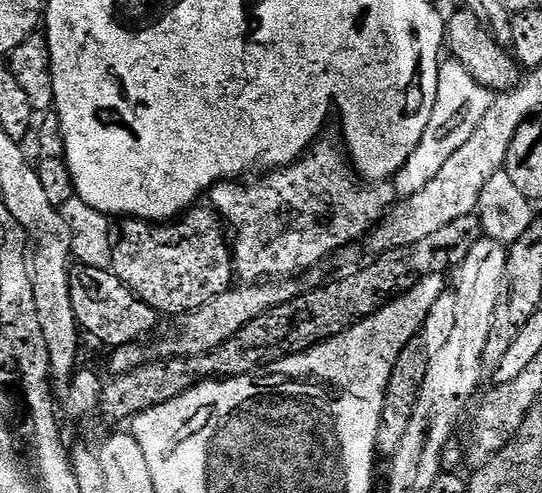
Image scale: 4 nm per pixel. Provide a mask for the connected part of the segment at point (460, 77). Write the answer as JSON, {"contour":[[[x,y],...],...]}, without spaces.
{"contour":[[[446,59],[439,64],[436,107],[432,111],[428,131],[424,133],[424,139],[406,161],[404,168],[396,174],[401,198],[411,197],[422,190],[436,177],[444,163],[448,163],[448,159],[452,159],[452,155],[456,155],[456,151],[460,151],[460,147],[464,147],[464,143],[472,139],[484,115],[488,115],[494,98],[495,94],[476,83],[476,79],[472,79],[472,75],[468,75],[468,71],[464,71],[464,67],[458,61]]]}

